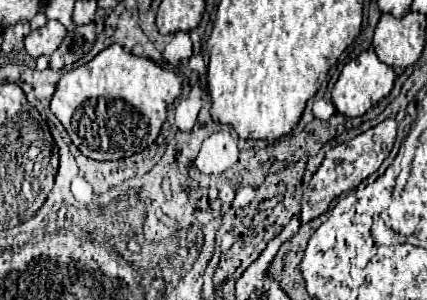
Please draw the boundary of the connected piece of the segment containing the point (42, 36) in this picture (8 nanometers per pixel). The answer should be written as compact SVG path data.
M48 20L42 28L34 30L24 40L24 48L26 48L26 52L32 58L38 58L42 54L44 56L50 56L60 46L60 42L64 40L64 36L66 36L64 24L60 24L58 20Z

